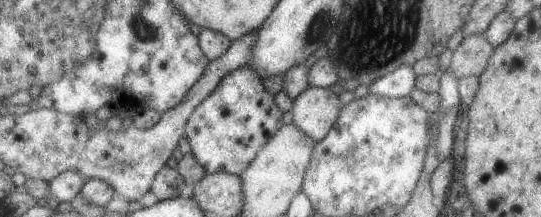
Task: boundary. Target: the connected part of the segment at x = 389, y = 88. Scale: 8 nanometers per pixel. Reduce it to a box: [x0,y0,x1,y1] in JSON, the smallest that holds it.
[368,66,415,98]

